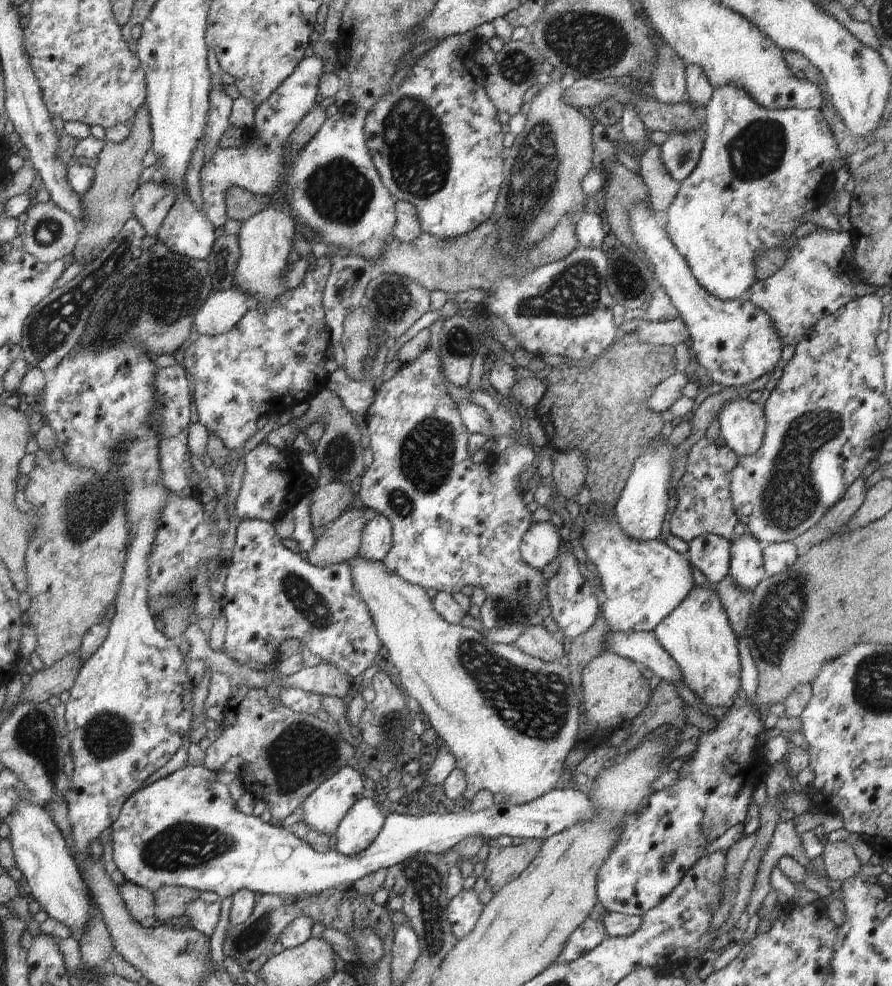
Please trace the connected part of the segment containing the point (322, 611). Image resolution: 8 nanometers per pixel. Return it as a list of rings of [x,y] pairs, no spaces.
[[[242,519],[241,525],[238,527],[236,533],[236,544],[232,554],[229,554],[226,559],[227,577],[225,579],[225,598],[221,601],[222,613],[227,622],[227,630],[225,634],[225,647],[228,656],[232,661],[240,665],[249,665],[251,668],[257,667],[259,669],[268,669],[271,665],[277,662],[277,653],[280,644],[284,640],[296,639],[303,647],[306,647],[310,652],[318,655],[322,660],[332,663],[347,676],[353,680],[354,677],[365,672],[366,669],[373,666],[374,658],[383,651],[383,645],[379,640],[372,616],[368,611],[368,606],[364,604],[364,600],[360,598],[360,592],[354,590],[354,582],[352,582],[352,572],[347,562],[332,564],[331,566],[324,566],[319,568],[313,566],[308,560],[303,560],[300,554],[294,554],[292,551],[285,548],[281,539],[275,532],[272,520],[263,522],[257,519]]]

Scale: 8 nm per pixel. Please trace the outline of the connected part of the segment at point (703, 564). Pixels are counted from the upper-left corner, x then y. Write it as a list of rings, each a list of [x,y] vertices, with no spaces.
[[[704,534],[688,544],[688,561],[708,578],[708,582],[716,586],[727,578],[731,560],[730,540],[716,534]]]

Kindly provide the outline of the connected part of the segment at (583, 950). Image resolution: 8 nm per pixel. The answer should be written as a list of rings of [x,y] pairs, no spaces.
[[[591,917],[586,918],[574,932],[560,956],[555,961],[560,964],[568,964],[570,962],[576,961],[578,958],[581,958],[584,954],[587,954],[590,950],[596,948],[600,945],[600,942],[603,942],[607,938],[606,928],[600,919],[592,919]]]

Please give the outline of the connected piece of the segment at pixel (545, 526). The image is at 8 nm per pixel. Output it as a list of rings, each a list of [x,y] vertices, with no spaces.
[[[558,519],[548,522],[534,522],[522,536],[521,558],[533,568],[542,571],[546,564],[557,559],[560,544]]]

